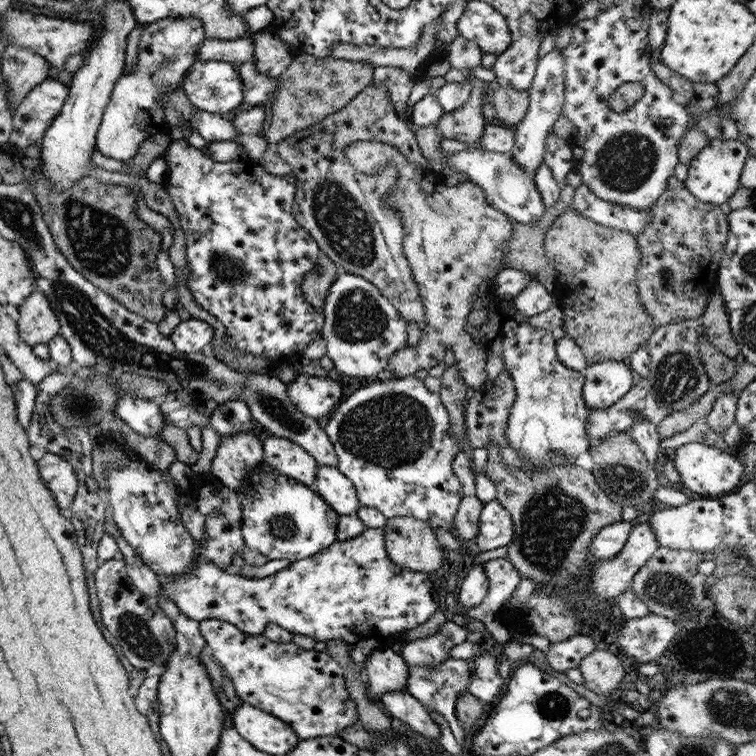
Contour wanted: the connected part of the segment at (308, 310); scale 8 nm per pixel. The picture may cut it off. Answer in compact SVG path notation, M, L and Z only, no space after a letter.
M171 139L167 144L167 149L161 152L161 157L167 159L169 165L169 176L165 180L165 187L169 200L173 204L175 212L178 214L179 226L185 238L185 257L186 267L188 268L187 286L193 301L205 310L210 316L213 316L223 327L223 334L227 338L224 344L230 349L235 350L241 355L259 356L270 363L270 370L274 371L282 365L293 362L296 358L303 356L303 350L315 340L321 337L321 330L324 324L323 312L321 308L314 308L312 304L305 301L304 293L301 291L301 282L305 274L313 270L317 264L317 254L320 254L317 243L309 236L309 233L293 219L291 215L293 207L293 194L295 192L295 177L291 175L277 177L271 175L259 164L254 167L245 167L239 170L239 164L235 164L235 159L229 162L217 162L198 148L189 145L186 139Z

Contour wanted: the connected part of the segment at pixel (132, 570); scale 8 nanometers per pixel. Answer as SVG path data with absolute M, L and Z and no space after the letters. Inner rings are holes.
M107 518L105 522L103 522L102 527L103 532L111 535L111 537L115 539L118 548L117 555L124 561L127 576L129 580L131 580L131 584L133 584L139 592L145 594L147 599L156 599L157 594L162 590L161 580L154 572L151 572L149 568L146 568L141 563L137 554L133 552L133 548L131 548L131 546L125 542L123 536L119 534L117 527L113 524L113 520Z

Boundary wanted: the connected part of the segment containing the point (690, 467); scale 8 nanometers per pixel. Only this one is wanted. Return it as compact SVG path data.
M744 441L737 445L729 446L727 451L702 443L691 442L677 446L675 450L671 450L670 458L675 465L675 470L679 473L681 484L690 490L699 494L701 498L719 498L722 495L729 494L743 484L745 478L743 476L743 448L748 443Z

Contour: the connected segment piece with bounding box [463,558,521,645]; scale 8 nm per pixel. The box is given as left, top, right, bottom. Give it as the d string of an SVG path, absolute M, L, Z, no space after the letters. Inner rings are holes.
M505 558L494 559L481 566L489 581L488 589L483 601L464 612L465 627L466 630L470 630L467 624L469 618L482 622L490 634L490 639L503 645L506 641L511 640L510 632L508 625L502 623L496 617L496 613L503 606L503 602L507 602L511 598L521 576Z

